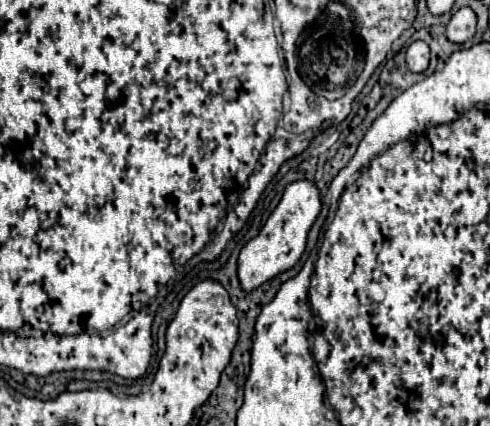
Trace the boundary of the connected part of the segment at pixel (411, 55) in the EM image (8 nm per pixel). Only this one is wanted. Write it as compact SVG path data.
M414 41L406 51L406 63L414 73L426 71L428 59L430 59L430 47L424 41Z

